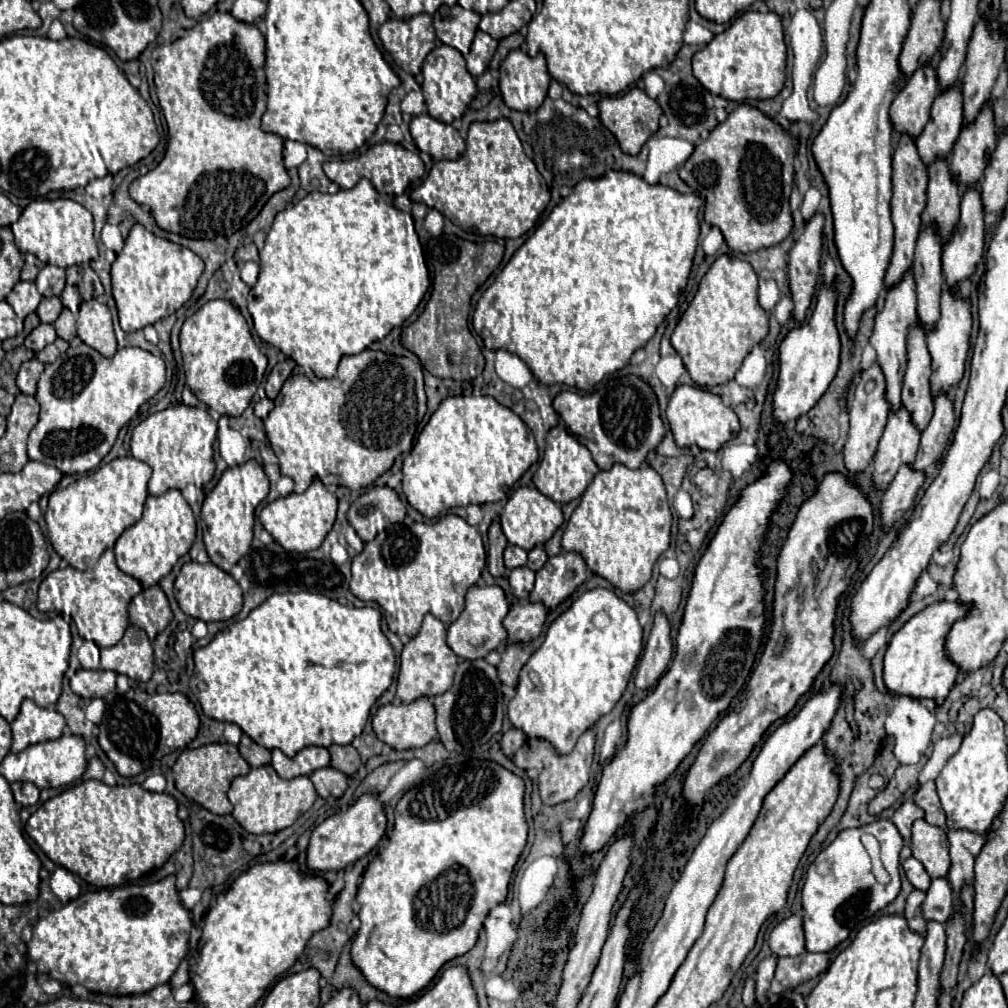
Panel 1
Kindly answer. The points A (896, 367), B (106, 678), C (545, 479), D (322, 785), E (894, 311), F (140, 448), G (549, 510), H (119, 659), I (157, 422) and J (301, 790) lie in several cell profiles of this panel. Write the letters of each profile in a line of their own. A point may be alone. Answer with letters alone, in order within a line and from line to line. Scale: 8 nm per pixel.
A E
B
C
D
F I
G
H
J

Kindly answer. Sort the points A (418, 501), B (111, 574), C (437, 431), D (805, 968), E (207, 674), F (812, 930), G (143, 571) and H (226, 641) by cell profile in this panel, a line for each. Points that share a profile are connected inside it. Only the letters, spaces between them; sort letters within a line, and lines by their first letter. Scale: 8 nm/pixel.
A C
B
D
E H
F
G

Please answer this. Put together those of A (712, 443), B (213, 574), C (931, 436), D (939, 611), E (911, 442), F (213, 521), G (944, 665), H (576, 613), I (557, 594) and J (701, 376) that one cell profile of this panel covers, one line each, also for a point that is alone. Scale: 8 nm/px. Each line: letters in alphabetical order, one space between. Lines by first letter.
A
B
C
D G
E
F
H
I
J

